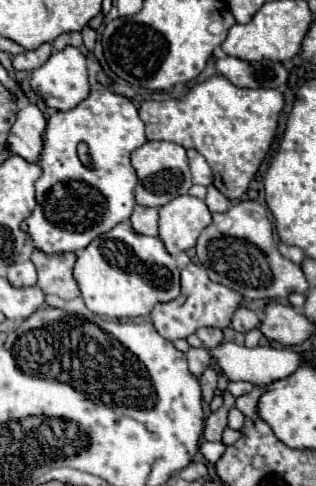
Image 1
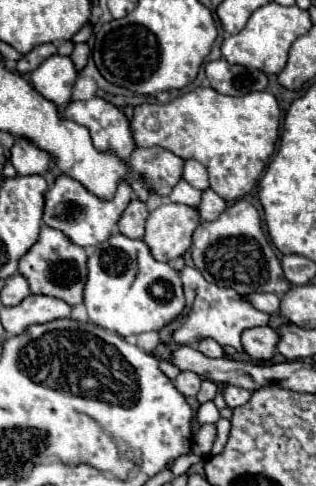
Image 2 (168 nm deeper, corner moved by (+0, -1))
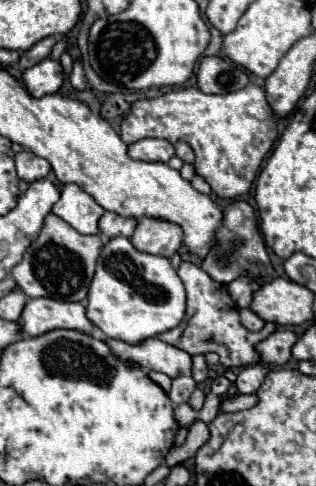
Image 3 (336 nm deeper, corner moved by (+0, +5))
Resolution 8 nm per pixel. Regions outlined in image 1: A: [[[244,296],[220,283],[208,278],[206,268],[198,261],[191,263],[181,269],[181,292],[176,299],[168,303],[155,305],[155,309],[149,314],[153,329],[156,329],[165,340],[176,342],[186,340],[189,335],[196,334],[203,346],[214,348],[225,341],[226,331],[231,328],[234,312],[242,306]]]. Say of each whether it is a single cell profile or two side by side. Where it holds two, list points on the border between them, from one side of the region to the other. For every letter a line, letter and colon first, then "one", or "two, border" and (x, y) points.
A: two, border (225, 331), (214, 326), (202, 326), (194, 333)

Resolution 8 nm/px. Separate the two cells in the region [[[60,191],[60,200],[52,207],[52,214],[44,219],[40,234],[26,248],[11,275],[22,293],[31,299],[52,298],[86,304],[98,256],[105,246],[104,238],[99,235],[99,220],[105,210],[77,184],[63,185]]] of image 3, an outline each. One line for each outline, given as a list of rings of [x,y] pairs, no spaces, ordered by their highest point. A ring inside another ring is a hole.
[[[66,184],[60,190],[60,200],[52,207],[52,214],[59,216],[80,234],[99,234],[99,220],[104,208],[77,184]]]
[[[59,216],[44,219],[38,237],[22,255],[22,260],[12,268],[11,275],[24,295],[34,298],[52,298],[64,302],[86,304],[88,289],[95,274],[98,256],[105,240],[99,234],[80,234]]]

